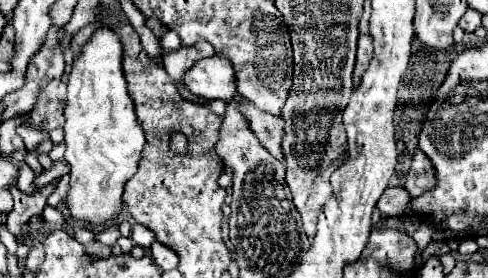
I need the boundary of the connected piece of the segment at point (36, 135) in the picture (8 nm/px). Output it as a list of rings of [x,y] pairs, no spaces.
[[[18,125],[16,133],[18,133],[20,137],[24,137],[24,143],[26,143],[26,149],[28,149],[28,151],[36,149],[36,147],[44,141],[44,137],[48,137],[48,133],[40,131],[40,129],[34,129],[34,127],[28,127],[28,125]]]

